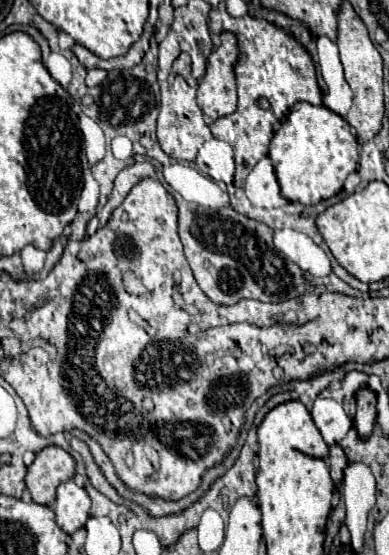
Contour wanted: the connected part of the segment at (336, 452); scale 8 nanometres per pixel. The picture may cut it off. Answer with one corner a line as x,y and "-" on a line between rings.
332,445
332,447
330,447
328,465
330,465
332,481
334,481
336,485
340,485
340,481
342,481
342,473
344,473
344,469
346,469
346,465
348,465
348,459
346,459
346,455
344,455
344,451
342,451
340,445

